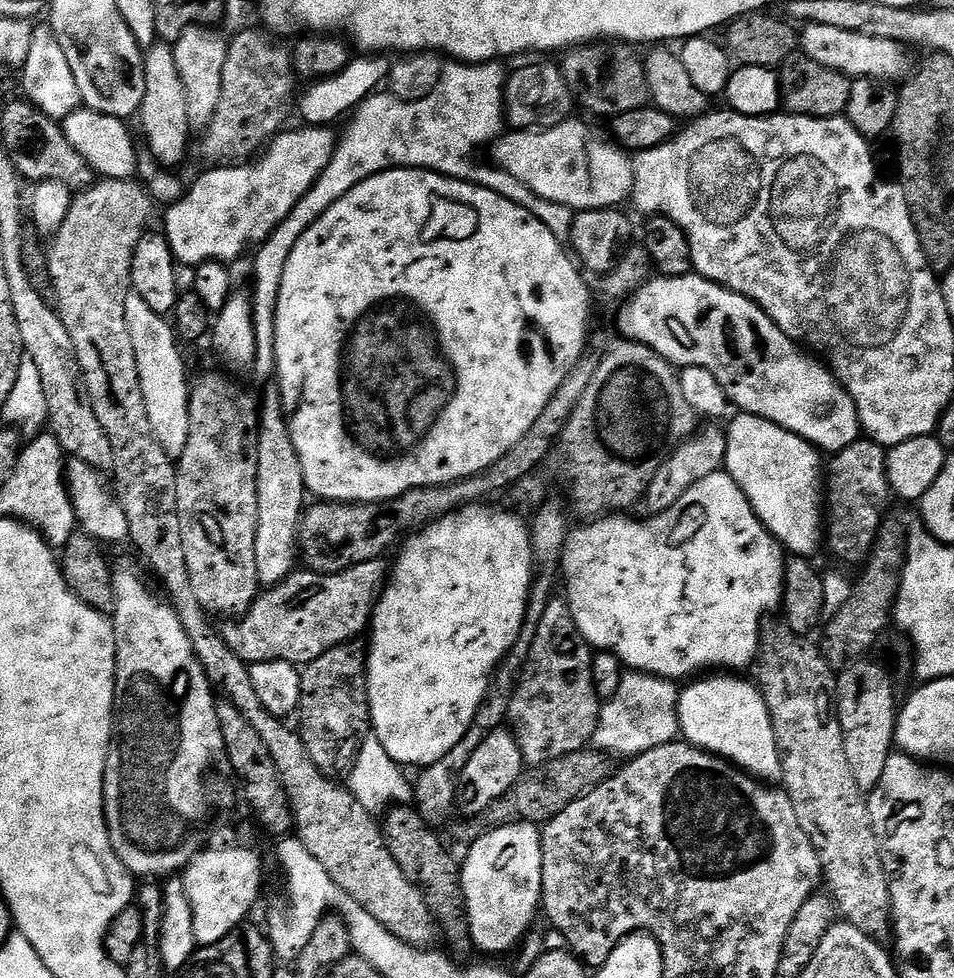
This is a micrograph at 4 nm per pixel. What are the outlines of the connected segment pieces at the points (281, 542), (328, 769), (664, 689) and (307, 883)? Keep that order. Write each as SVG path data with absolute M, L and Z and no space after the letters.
M272 394L264 400L262 400L262 409L260 412L260 441L258 442L258 478L256 483L258 484L258 530L256 531L256 569L258 570L258 581L264 586L273 586L275 584L281 584L288 576L291 576L294 571L294 565L292 563L298 560L298 533L300 530L300 522L302 519L302 513L305 511L306 503L304 504L304 492L306 496L306 488L300 483L305 483L306 474L301 470L300 459L296 453L296 447L292 442L292 435L288 433L288 423L284 415L284 410L280 402L279 395Z
M348 646L332 648L326 654L319 656L317 660L311 660L308 664L303 665L300 673L300 707L298 709L300 742L304 745L304 749L308 751L309 758L316 765L322 766L324 775L329 778L336 778L336 775L340 772L336 760L353 753L354 740L352 744L351 728L360 728L363 724L367 725L370 720L367 702L366 660L365 657L360 657L358 653L351 652L350 649L351 647Z
M625 671L620 678L618 692L600 709L592 744L612 756L635 758L644 752L653 752L664 744L671 744L678 736L676 705L678 688L671 679L650 676L646 672Z
M284 838L277 844L280 844L276 852L280 855L280 868L284 871L284 884L288 887L288 901L284 905L276 904L269 910L266 935L272 943L275 959L292 962L302 950L302 946L310 942L310 934L314 934L325 913L331 910L339 914L354 903L354 898L350 898L350 894L346 894L332 881L330 874L322 870L318 858L314 858L314 854L310 854L310 850L306 850L300 840Z

